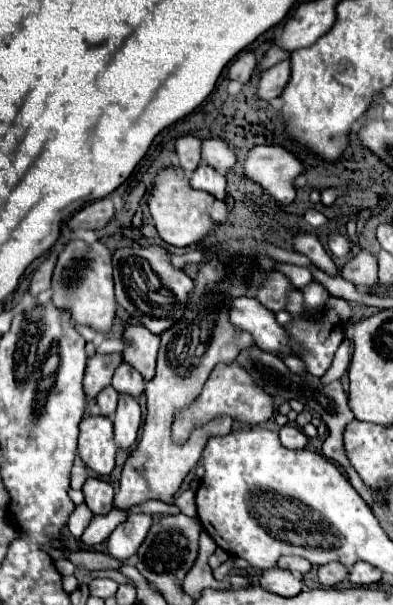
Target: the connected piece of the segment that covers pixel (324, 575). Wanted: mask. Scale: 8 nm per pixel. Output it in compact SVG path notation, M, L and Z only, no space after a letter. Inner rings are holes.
M326 563L318 569L318 581L322 583L322 587L338 585L346 575L348 575L348 569L342 563Z

